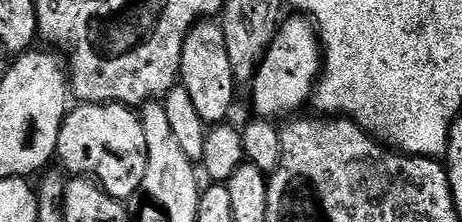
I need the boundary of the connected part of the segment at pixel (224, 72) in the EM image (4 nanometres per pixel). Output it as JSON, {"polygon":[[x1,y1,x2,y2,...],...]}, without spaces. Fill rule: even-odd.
{"polygon":[[202,20,193,25,191,32,187,32,187,40,183,40,179,84,187,88,193,107,199,112,199,120,203,120,206,127,222,125,228,119,225,117,233,106,235,79,220,21]]}

